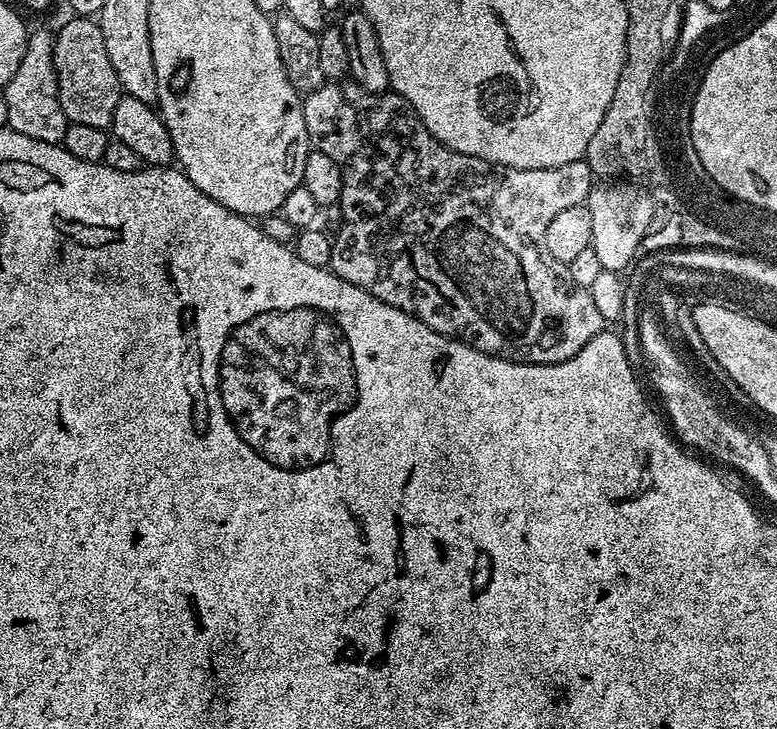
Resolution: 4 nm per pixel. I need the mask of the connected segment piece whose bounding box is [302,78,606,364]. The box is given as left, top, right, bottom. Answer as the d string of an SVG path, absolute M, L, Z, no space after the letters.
M351 78L325 82L318 90L307 93L302 103L309 145L315 151L334 158L334 162L338 162L342 170L344 185L338 211L344 215L344 221L340 224L340 233L335 233L334 236L330 265L331 271L335 272L338 278L366 290L374 298L398 310L413 313L416 319L430 326L430 330L438 334L462 340L465 344L477 348L479 352L500 356L503 360L519 360L526 364L561 364L578 354L578 350L582 350L582 346L586 346L590 338L605 331L604 312L600 309L599 302L592 297L593 293L575 284L568 272L568 266L558 262L558 258L554 258L554 254L550 254L546 246L546 226L550 226L550 221L561 210L585 203L591 193L594 177L587 159L566 162L566 166L553 168L511 168L492 164L491 161L477 156L455 152L438 138L434 138L434 134L430 134L414 106L410 106L410 102L406 102L404 96L399 96L391 90L371 92Z

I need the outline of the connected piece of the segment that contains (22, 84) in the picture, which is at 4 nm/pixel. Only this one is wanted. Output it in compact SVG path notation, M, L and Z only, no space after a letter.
M44 28L38 29L37 32L36 29L29 31L26 54L22 54L22 63L18 65L14 78L10 78L10 82L3 85L2 94L6 98L7 127L38 142L59 145L63 141L69 122L58 98L58 78L54 70L54 36L51 31L47 32Z

